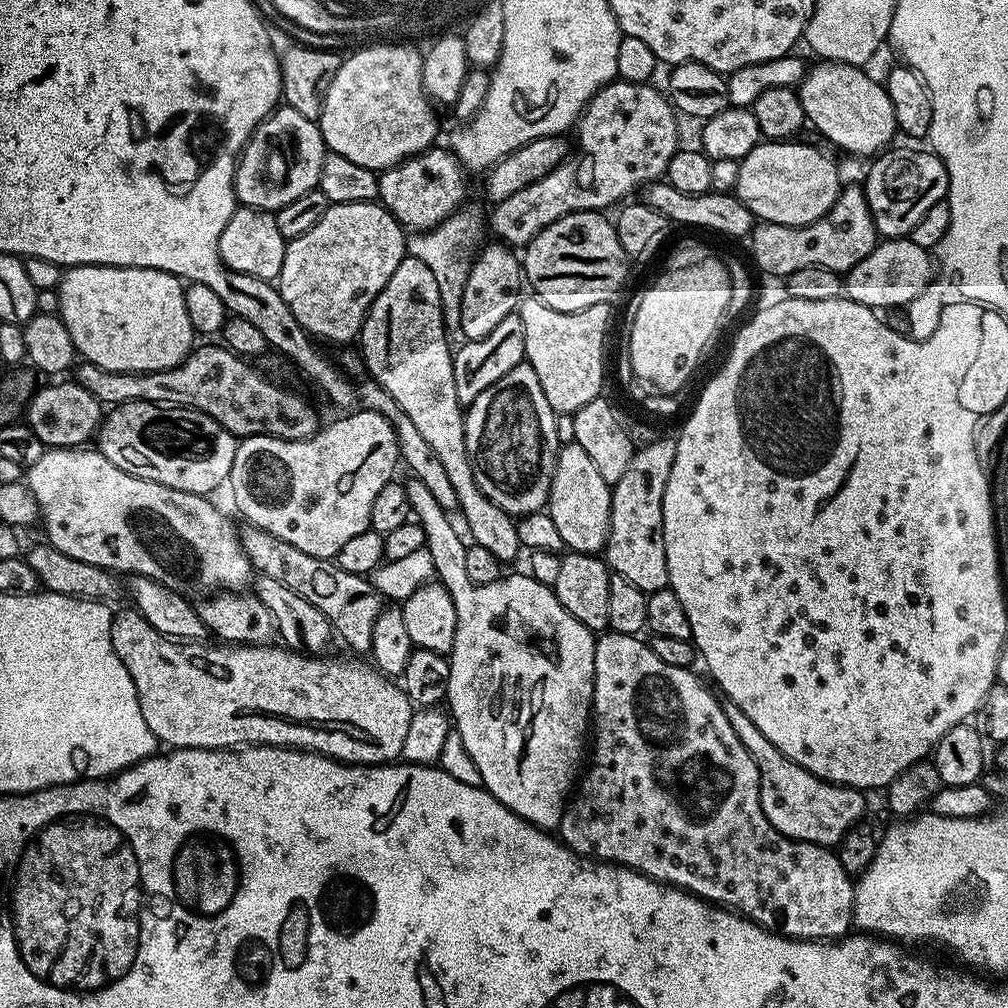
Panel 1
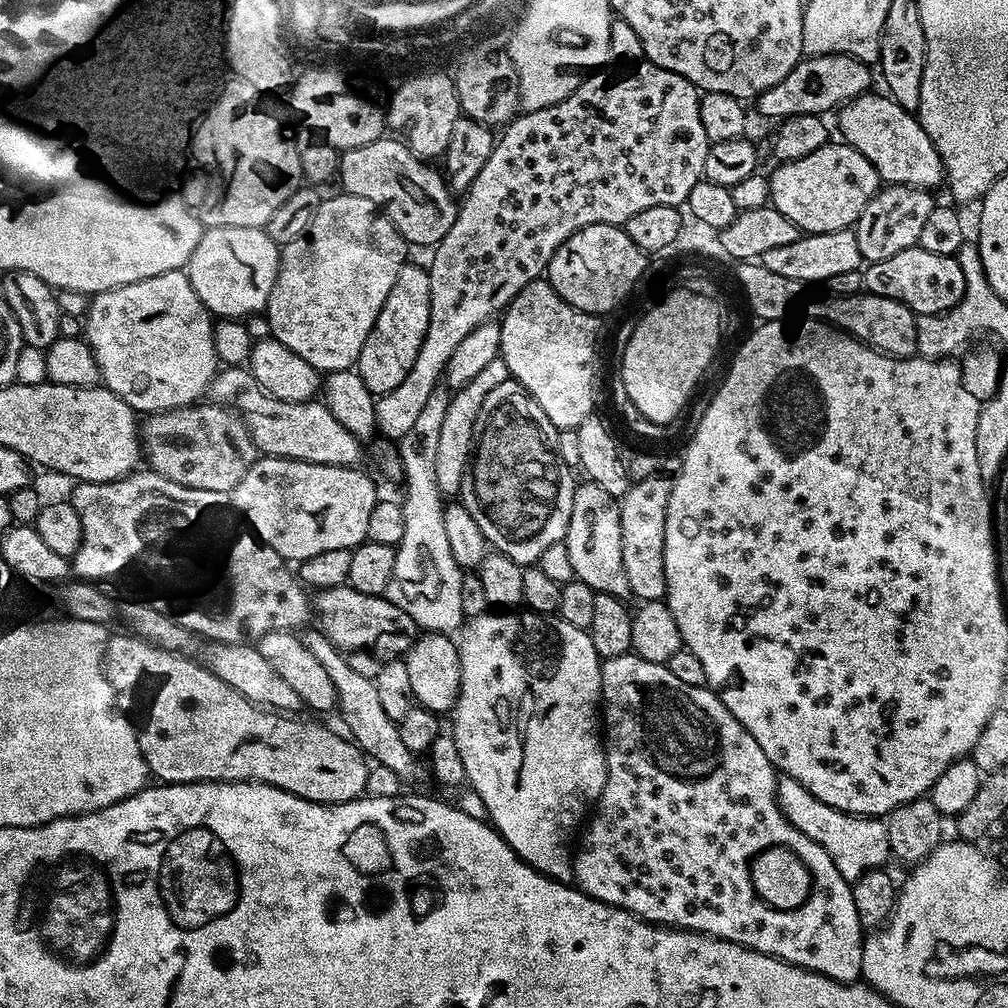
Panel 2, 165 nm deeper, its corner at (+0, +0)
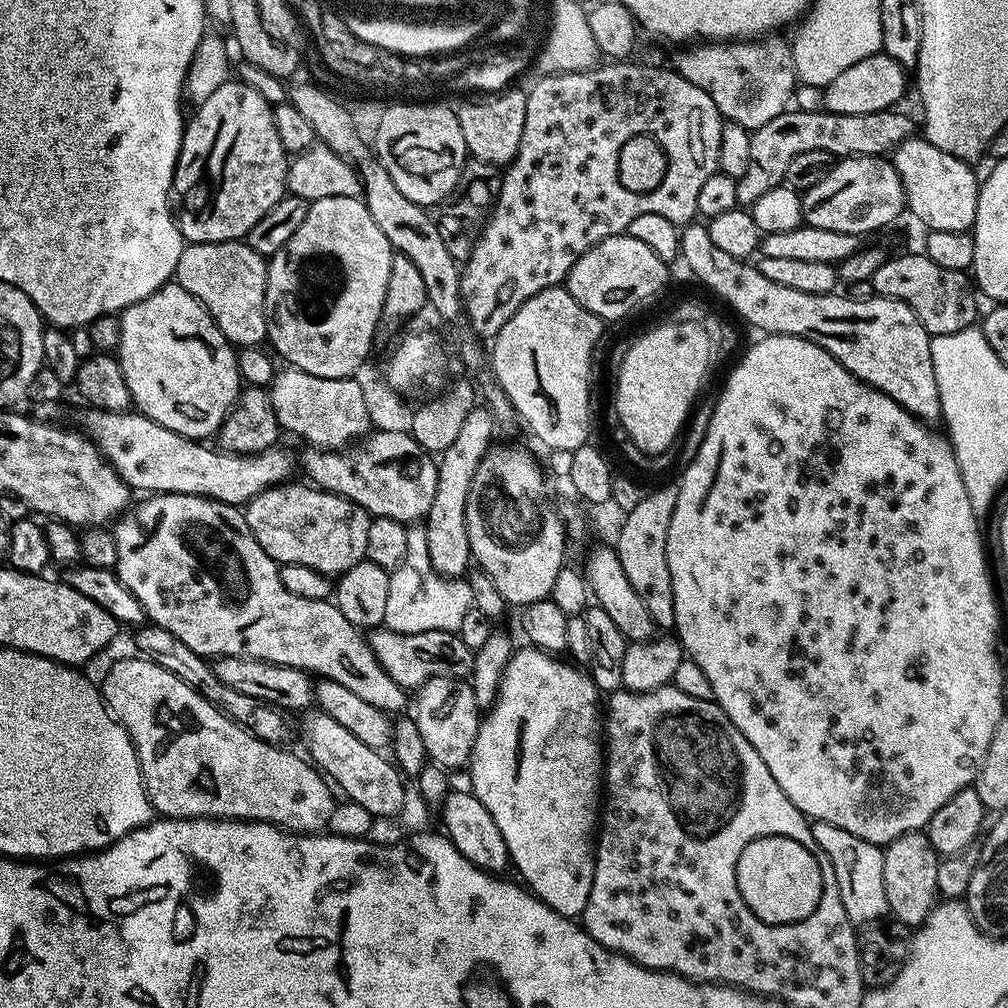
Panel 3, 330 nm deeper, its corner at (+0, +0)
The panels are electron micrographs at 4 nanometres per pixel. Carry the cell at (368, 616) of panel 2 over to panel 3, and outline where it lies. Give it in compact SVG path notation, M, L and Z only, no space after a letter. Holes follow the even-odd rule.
M381 626L367 637L367 642L382 670L386 670L386 674L405 690L418 689L432 678L468 680L475 662L474 649L462 642L459 632L422 630L418 634L402 634Z

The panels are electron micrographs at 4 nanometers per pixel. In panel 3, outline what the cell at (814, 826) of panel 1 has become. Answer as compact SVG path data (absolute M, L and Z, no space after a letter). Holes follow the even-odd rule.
M815 821L812 824L814 842L822 846L826 858L830 858L830 866L834 866L834 878L838 882L838 894L842 898L842 906L853 926L872 926L879 916L889 915L886 902L886 878L882 867L884 861L883 847L874 842L866 842L866 838L858 838L838 826L830 826L830 822Z

